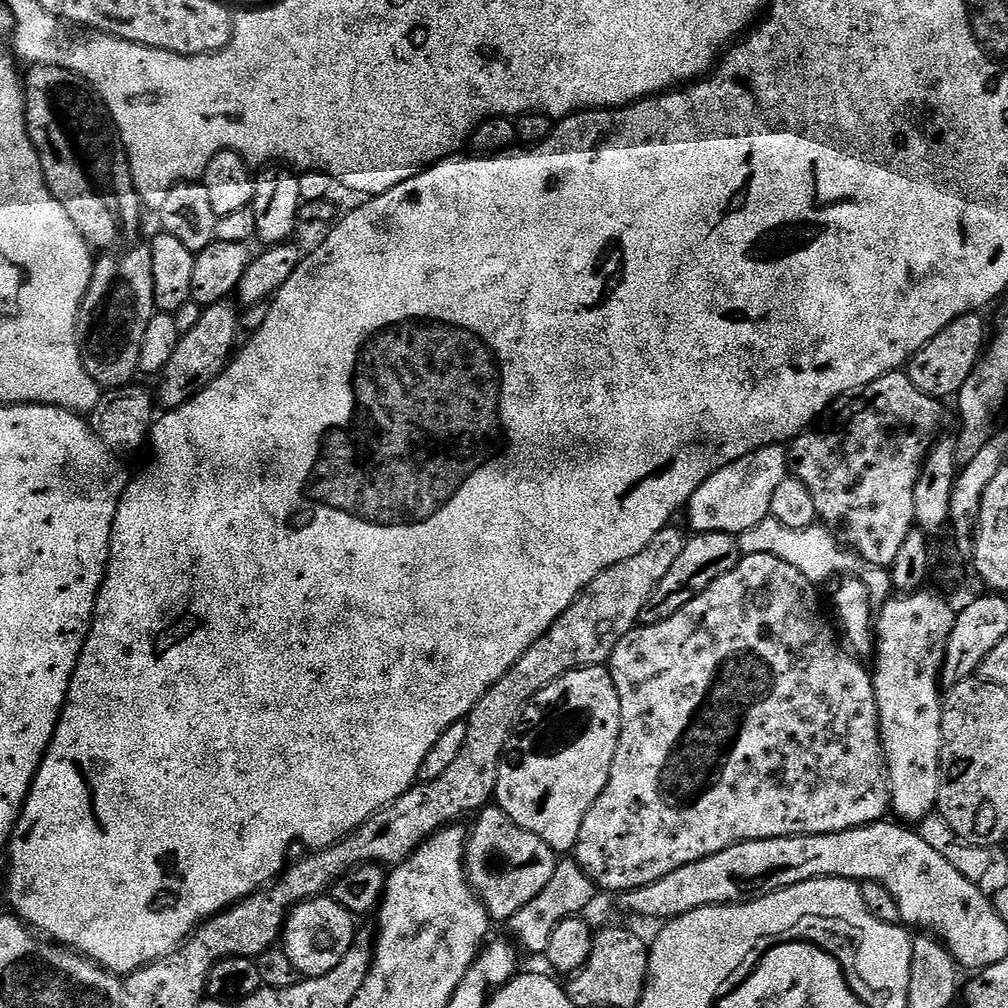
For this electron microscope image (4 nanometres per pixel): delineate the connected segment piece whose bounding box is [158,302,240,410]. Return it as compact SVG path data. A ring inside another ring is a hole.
M225 302L223 304L207 305L201 311L194 330L181 335L178 350L174 350L170 362L166 362L164 371L159 373L159 407L164 410L171 410L182 406L193 396L196 396L202 390L206 390L206 386L210 386L210 382L217 380L224 373L225 368L228 367L237 351L236 336L238 337L239 332L240 312L235 303Z

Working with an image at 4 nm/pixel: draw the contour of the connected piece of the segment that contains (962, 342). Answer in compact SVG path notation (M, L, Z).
M967 312L962 318L950 322L946 330L939 332L922 350L913 354L906 365L910 382L922 390L922 394L933 396L941 402L947 401L947 396L959 397L962 386L966 386L966 378L976 369L986 351L986 336L984 340L984 320L980 312Z

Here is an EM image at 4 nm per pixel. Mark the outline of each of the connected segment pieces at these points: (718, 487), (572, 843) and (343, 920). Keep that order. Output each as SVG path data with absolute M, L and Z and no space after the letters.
M771 444L754 450L738 462L719 468L694 494L686 505L688 520L692 523L691 531L697 532L730 532L739 534L758 526L772 511L770 498L774 490L790 476L790 456L785 445Z
M604 666L572 669L541 690L523 709L522 719L500 758L495 803L522 830L530 830L530 834L542 838L557 854L571 853L578 842L582 822L590 814L590 806L606 790L619 737L620 703L612 673Z
M313 898L296 905L288 920L284 923L282 947L284 953L298 966L301 977L315 978L322 974L330 974L342 958L352 948L358 935L357 921L351 912L331 898Z

